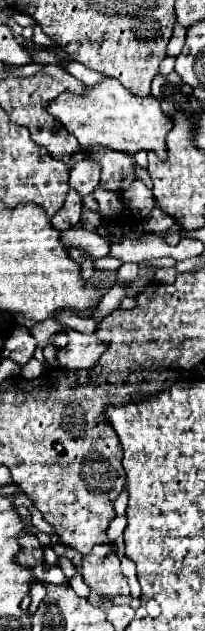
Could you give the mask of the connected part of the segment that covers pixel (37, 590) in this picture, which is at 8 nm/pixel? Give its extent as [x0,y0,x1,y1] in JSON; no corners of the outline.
[28,582,46,615]

